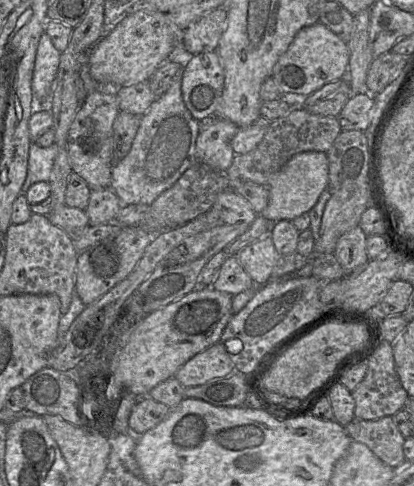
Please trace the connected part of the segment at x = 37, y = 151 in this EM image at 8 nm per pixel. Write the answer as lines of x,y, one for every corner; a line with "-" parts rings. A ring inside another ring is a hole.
54,142
47,148
40,147
36,143
30,144
27,177
21,188
22,195
25,195
30,186
37,182
49,182
57,151

